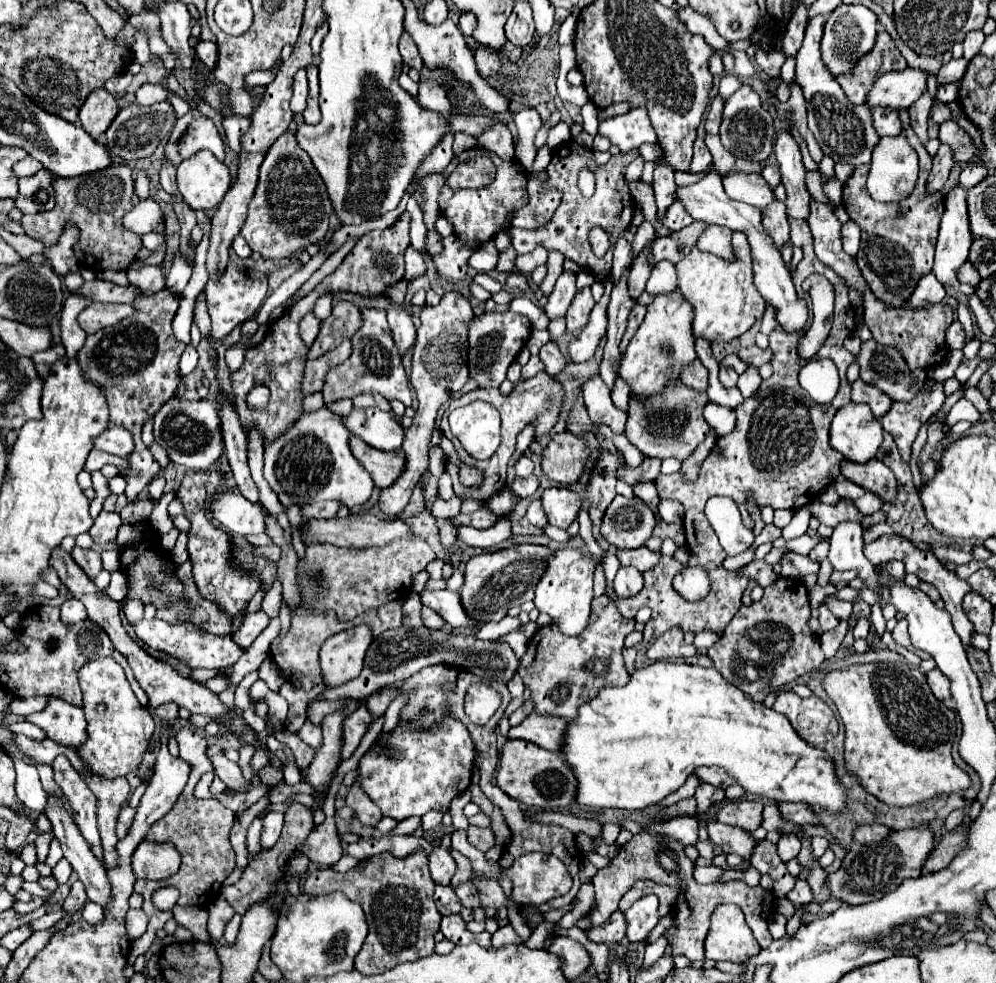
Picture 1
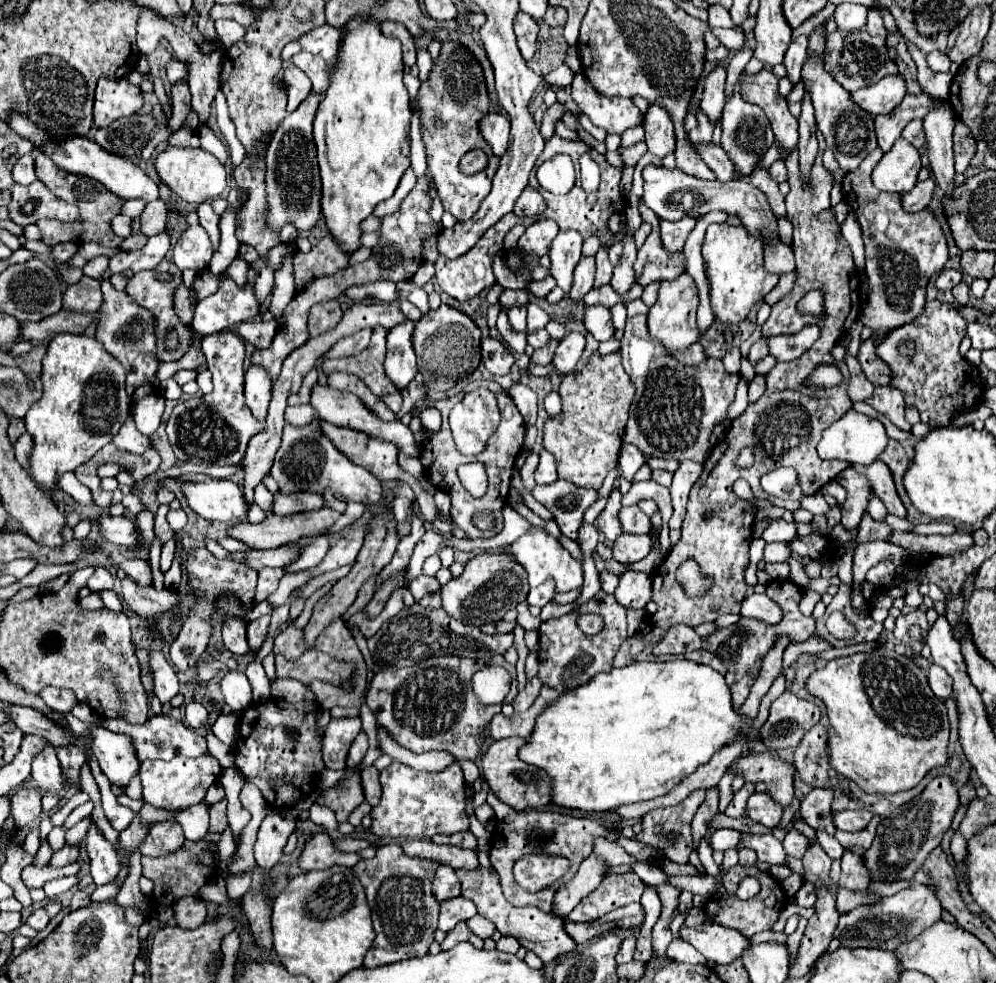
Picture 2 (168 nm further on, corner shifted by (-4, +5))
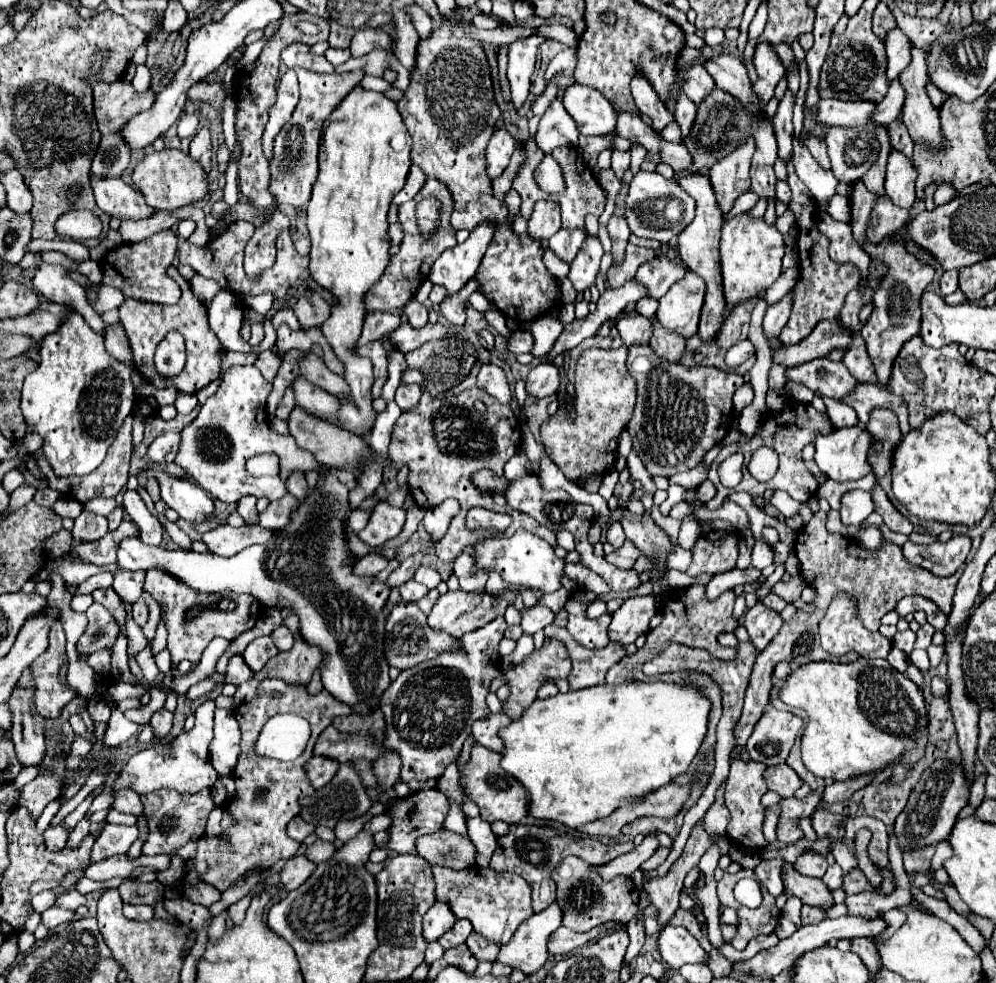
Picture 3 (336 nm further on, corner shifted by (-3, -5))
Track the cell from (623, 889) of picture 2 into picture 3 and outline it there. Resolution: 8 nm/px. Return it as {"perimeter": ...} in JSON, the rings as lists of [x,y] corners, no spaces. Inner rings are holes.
{"perimeter":[[[565,857],[563,863],[557,867],[557,871],[553,871],[553,879],[557,883],[557,901],[565,911],[563,925],[573,931],[585,933],[605,921],[627,923],[637,915],[639,893],[637,889],[629,887],[629,877],[625,875],[619,875],[611,883],[605,883],[597,879],[597,873],[585,861],[577,857]]]}

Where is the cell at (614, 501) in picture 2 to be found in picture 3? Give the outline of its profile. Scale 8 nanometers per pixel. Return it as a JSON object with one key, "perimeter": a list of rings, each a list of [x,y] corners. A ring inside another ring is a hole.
{"perimeter":[[[611,523],[611,525],[607,527],[607,541],[609,541],[615,549],[619,549],[619,547],[623,545],[623,541],[625,541],[625,533],[623,533],[621,523]]]}

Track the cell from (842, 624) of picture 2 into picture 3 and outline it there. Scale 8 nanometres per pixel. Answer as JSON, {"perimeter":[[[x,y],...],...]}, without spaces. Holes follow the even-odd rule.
{"perimeter":[[[841,593],[837,599],[833,599],[833,603],[829,605],[829,611],[827,615],[821,619],[819,623],[819,635],[821,635],[821,647],[835,655],[835,657],[841,657],[849,651],[855,651],[859,653],[861,657],[865,659],[875,659],[875,657],[887,657],[889,649],[891,649],[891,639],[883,637],[881,633],[869,633],[863,623],[859,621],[857,617],[857,609],[855,609],[855,601],[851,599],[851,595],[845,595]]]}

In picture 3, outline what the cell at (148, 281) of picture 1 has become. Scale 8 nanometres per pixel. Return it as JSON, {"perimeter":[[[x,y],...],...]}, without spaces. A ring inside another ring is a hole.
{"perimeter":[[[169,267],[167,275],[177,281],[177,285],[181,287],[181,299],[177,305],[157,305],[157,303],[145,303],[139,299],[125,299],[123,305],[119,307],[119,319],[121,325],[127,331],[127,337],[131,341],[133,347],[133,355],[135,355],[135,367],[139,373],[143,373],[155,387],[177,387],[179,391],[185,393],[197,393],[199,389],[203,389],[205,385],[209,385],[211,381],[217,379],[219,375],[219,365],[217,365],[217,351],[221,349],[221,343],[217,339],[217,335],[211,331],[209,321],[207,321],[207,311],[205,307],[201,307],[199,299],[193,295],[189,283],[179,275],[177,267]],[[177,329],[183,333],[185,343],[187,343],[187,363],[183,367],[183,373],[175,375],[175,377],[161,377],[155,369],[153,363],[153,355],[155,355],[155,347],[157,343],[165,337],[167,331]]]}

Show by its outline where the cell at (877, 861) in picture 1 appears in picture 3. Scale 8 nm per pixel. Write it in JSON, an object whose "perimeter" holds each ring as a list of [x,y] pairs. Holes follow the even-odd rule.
{"perimeter":[[[937,759],[929,769],[923,771],[919,783],[915,785],[909,797],[909,803],[895,821],[895,835],[899,837],[899,847],[923,849],[945,841],[953,831],[953,825],[957,823],[959,811],[967,805],[967,799],[969,799],[969,787],[965,783],[963,769],[953,763],[941,763]]]}

